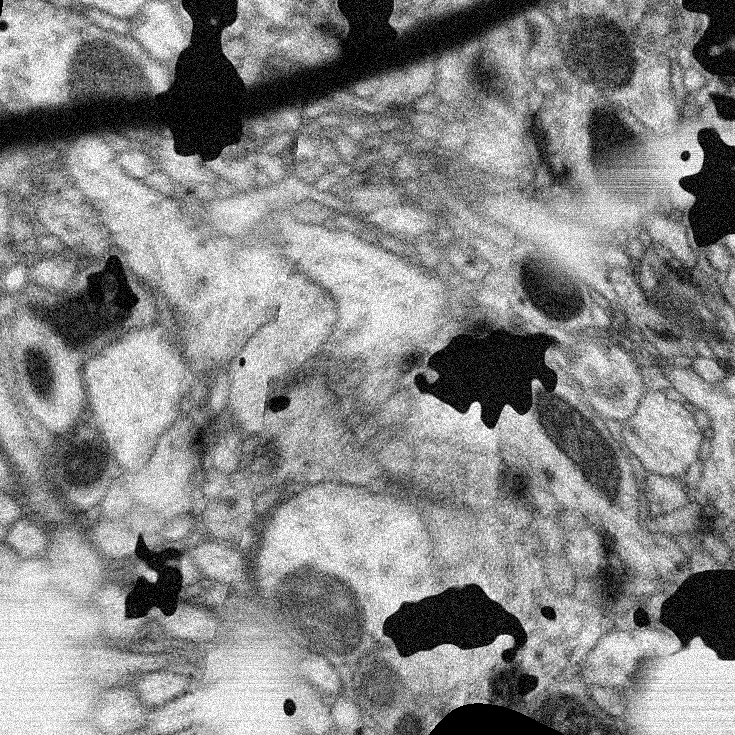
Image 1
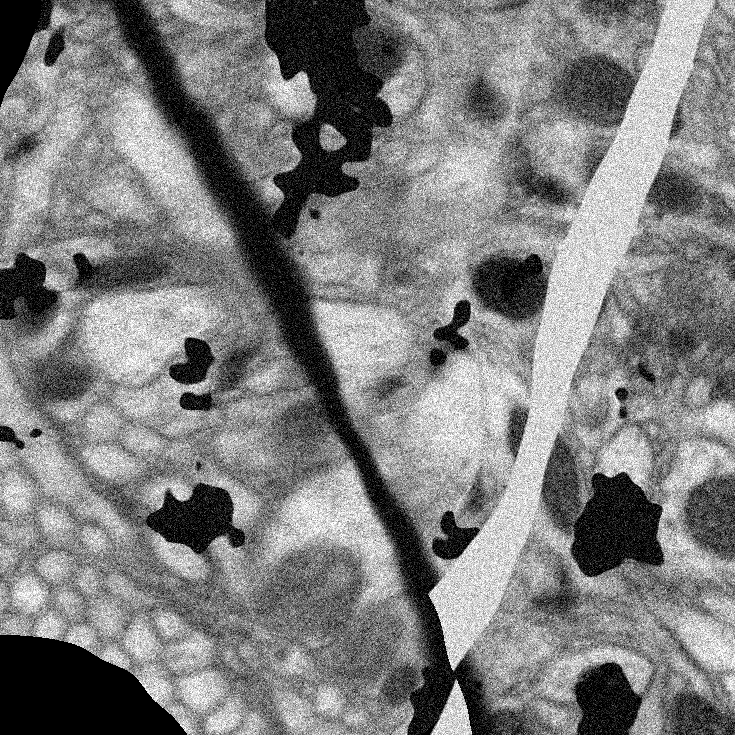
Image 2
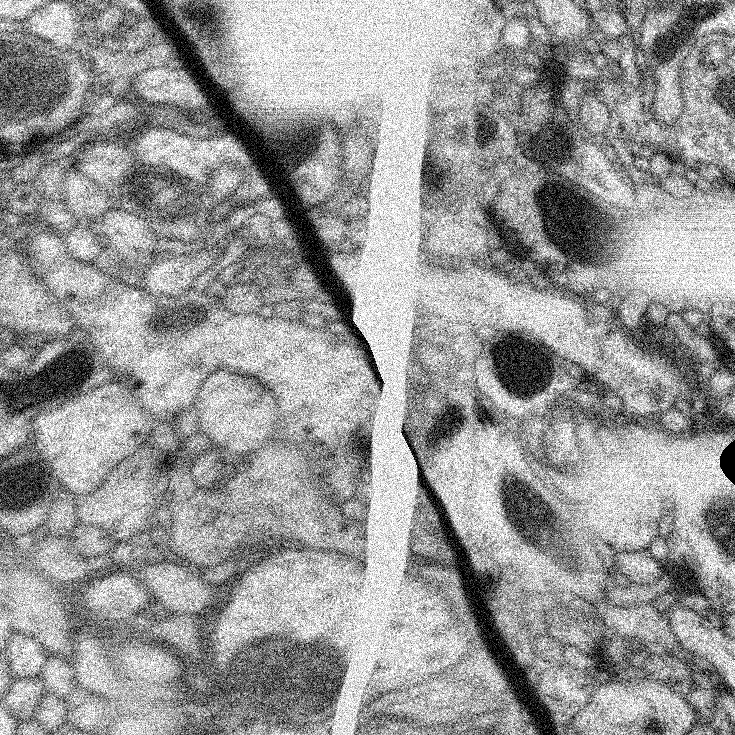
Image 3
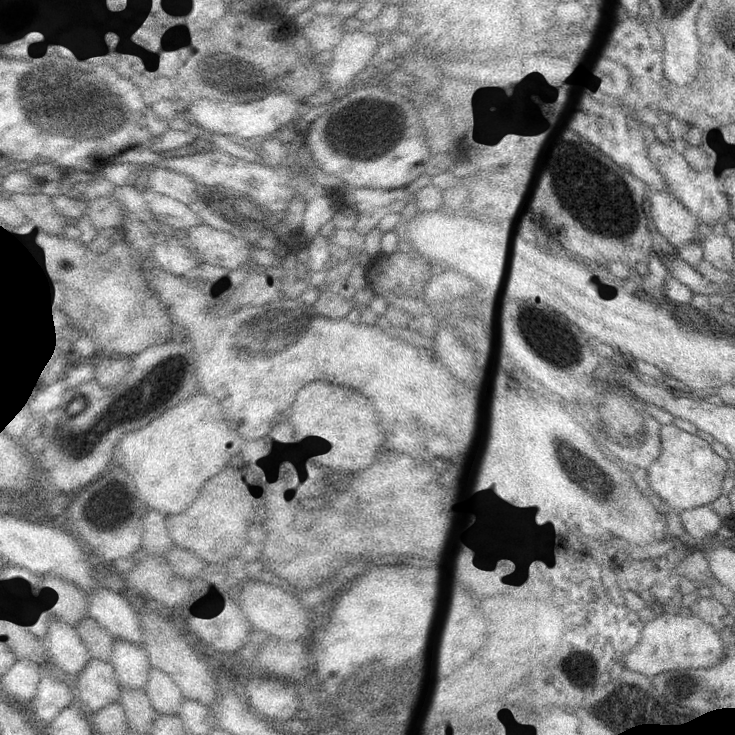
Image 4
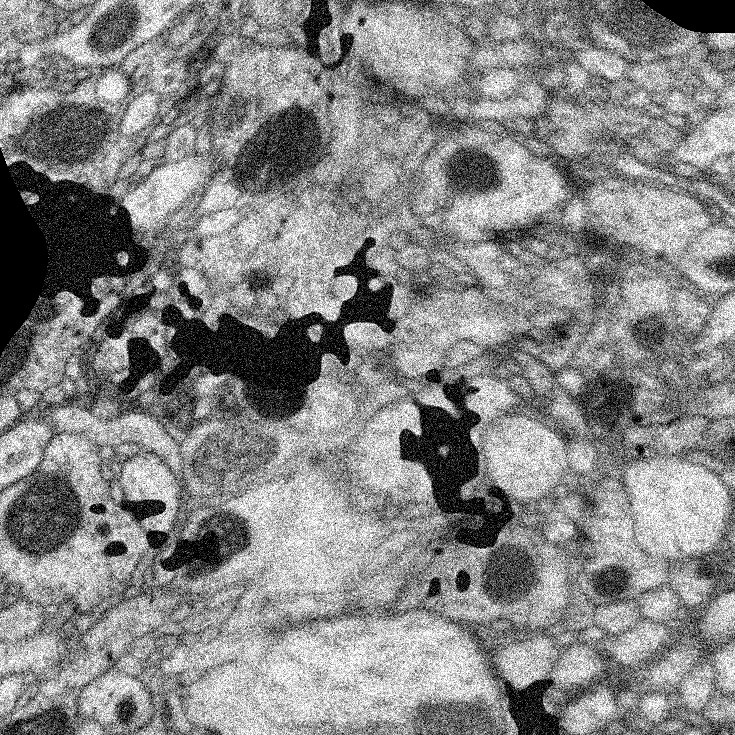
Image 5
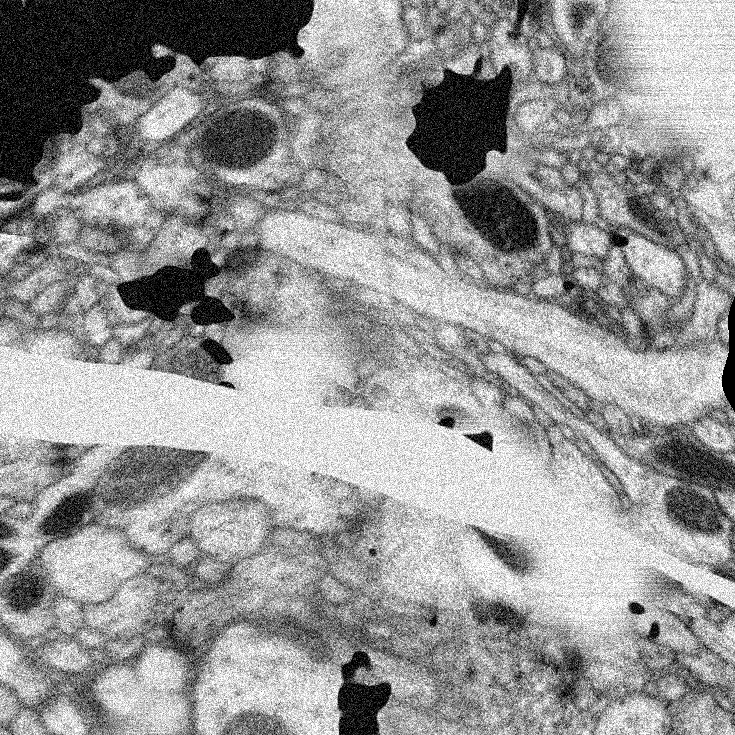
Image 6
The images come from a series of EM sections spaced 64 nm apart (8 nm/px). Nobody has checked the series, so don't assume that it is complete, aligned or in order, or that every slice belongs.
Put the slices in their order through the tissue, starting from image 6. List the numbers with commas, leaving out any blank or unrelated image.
6, 4, 3, 1, 2, 5

